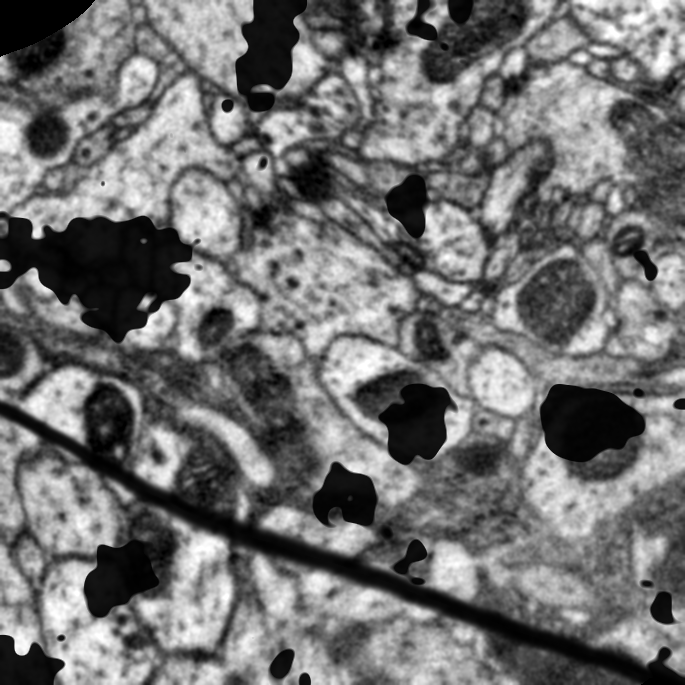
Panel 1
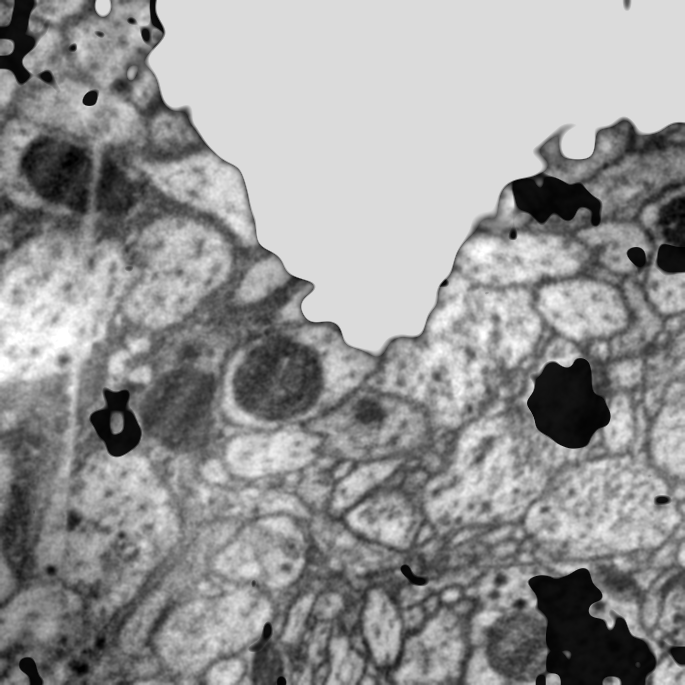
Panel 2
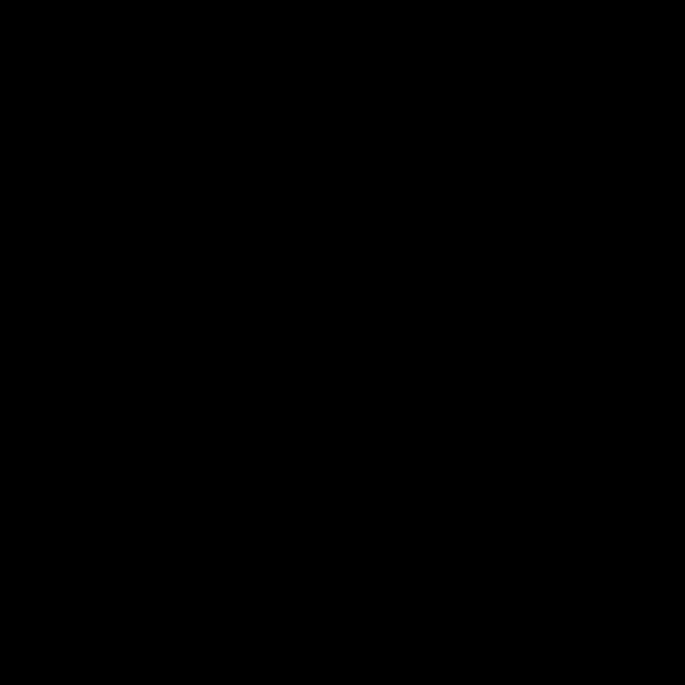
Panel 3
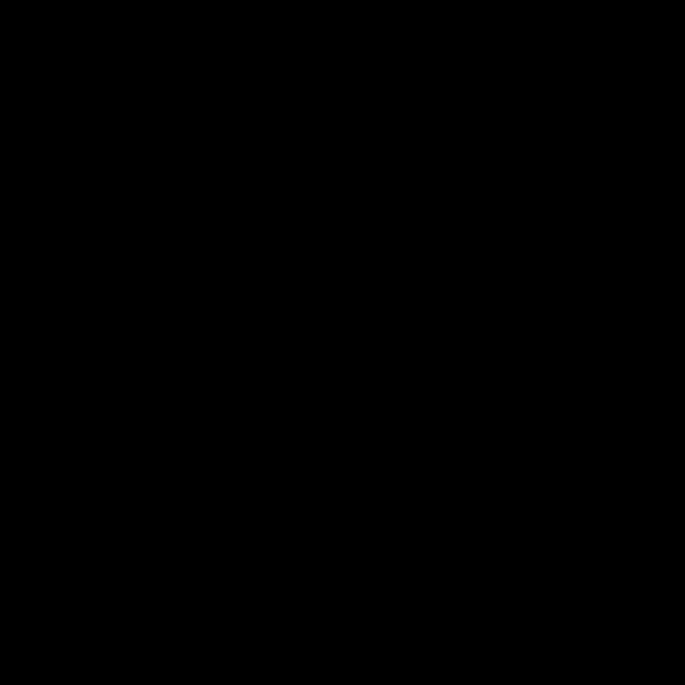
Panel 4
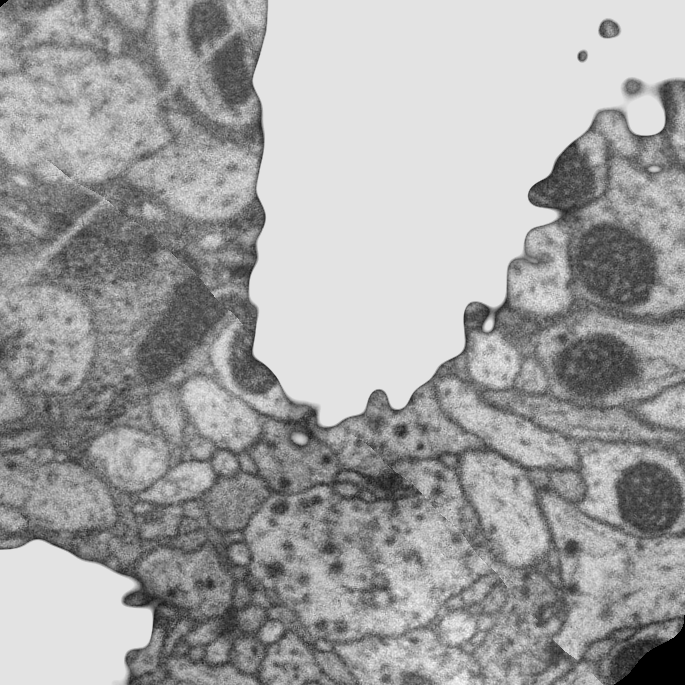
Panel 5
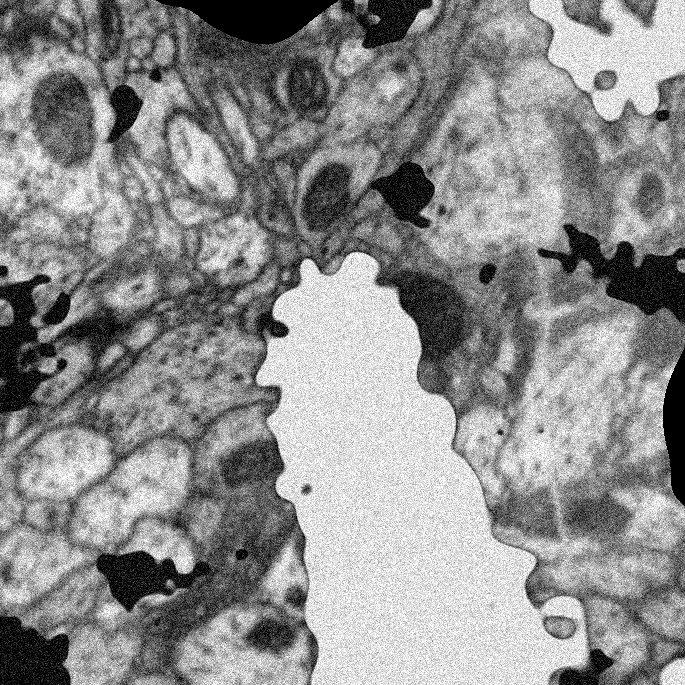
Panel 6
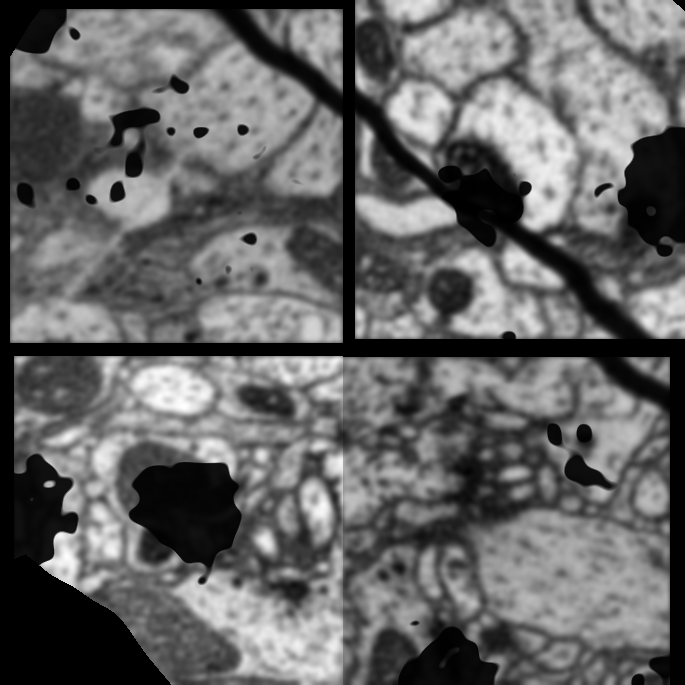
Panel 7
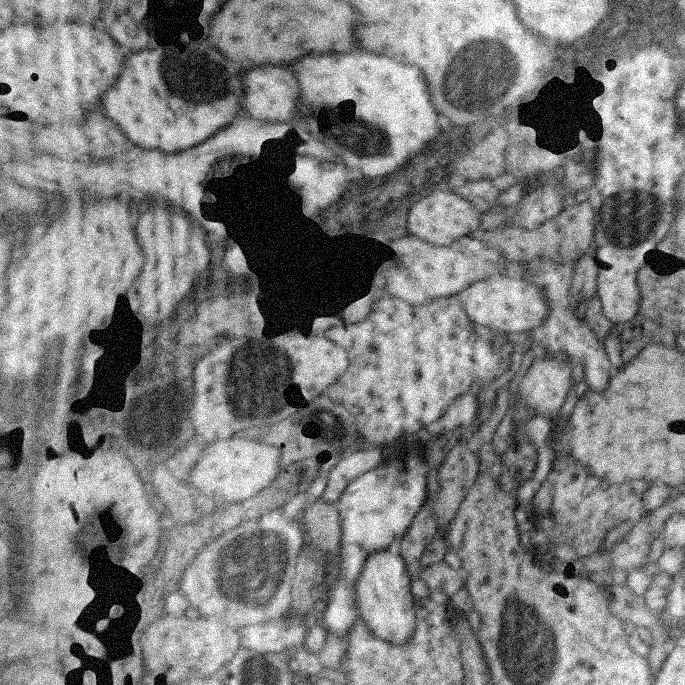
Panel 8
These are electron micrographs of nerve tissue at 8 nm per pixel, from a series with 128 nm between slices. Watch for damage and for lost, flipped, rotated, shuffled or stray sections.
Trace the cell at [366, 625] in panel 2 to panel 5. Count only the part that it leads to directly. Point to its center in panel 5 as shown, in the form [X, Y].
[134, 658]

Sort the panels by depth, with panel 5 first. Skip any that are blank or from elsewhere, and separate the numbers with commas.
5, 2, 6, 8, 1, 7

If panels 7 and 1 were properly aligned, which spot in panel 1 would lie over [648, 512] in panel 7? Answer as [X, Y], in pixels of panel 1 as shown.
[149, 58]

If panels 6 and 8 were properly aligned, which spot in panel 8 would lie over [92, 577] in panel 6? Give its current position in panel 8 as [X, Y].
[507, 229]

